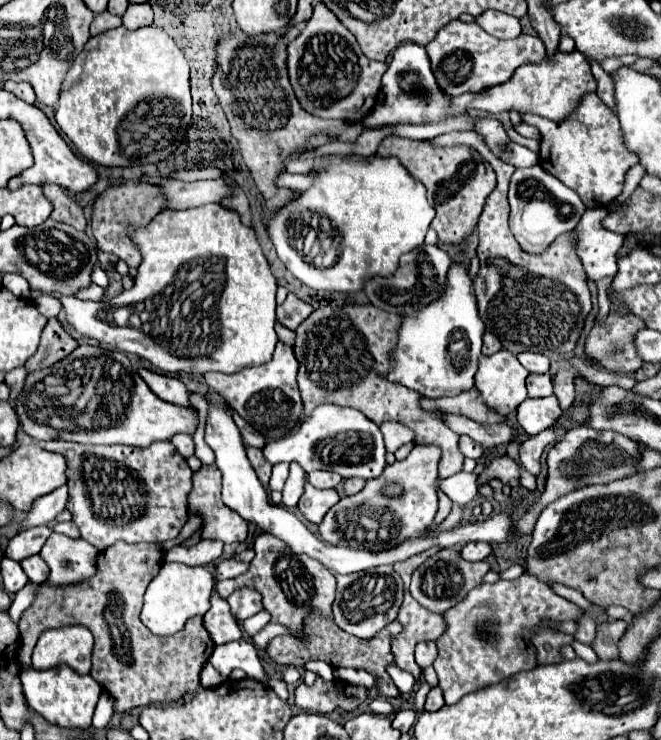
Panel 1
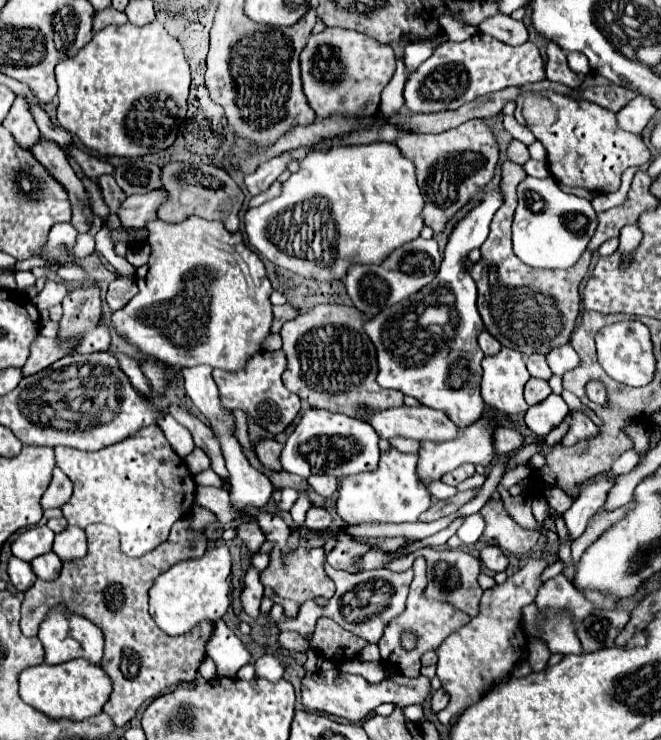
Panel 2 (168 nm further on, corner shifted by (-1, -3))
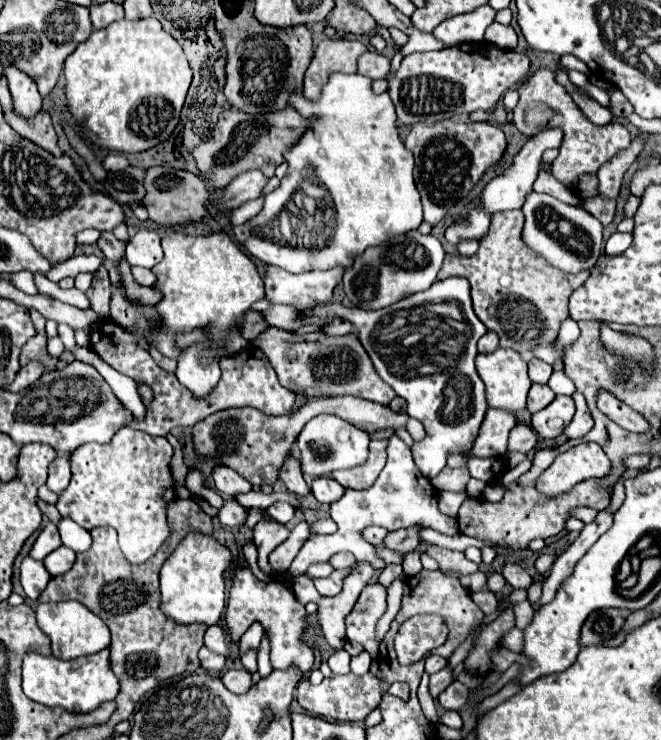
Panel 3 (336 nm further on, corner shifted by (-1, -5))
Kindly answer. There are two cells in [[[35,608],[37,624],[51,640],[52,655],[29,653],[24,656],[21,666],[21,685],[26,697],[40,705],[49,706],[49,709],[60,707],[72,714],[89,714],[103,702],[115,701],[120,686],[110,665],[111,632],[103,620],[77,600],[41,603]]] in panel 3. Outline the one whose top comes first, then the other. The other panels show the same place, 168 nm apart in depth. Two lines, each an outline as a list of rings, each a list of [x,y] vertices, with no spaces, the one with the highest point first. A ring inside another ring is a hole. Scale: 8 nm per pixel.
[[[77,600],[41,603],[35,607],[37,624],[40,630],[51,640],[52,655],[60,660],[74,660],[81,656],[96,654],[109,648],[111,632],[103,620],[90,612],[84,604]]]
[[[109,648],[74,660],[26,654],[21,666],[22,691],[29,700],[49,706],[49,709],[60,707],[72,714],[89,714],[103,702],[115,701],[119,693],[119,680],[112,671],[109,655]]]

